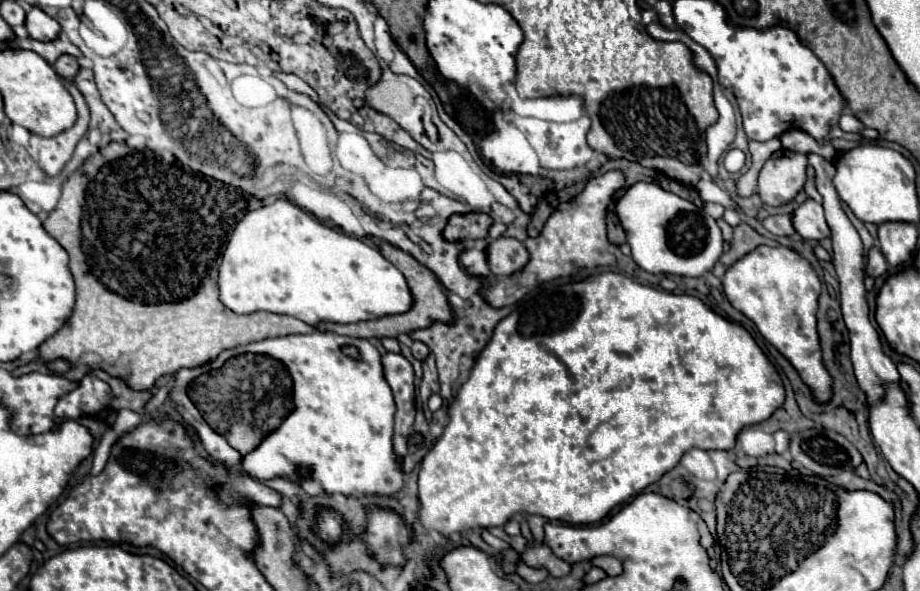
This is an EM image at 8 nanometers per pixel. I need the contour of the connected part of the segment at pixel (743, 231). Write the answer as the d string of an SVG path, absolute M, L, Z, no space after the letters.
M740 223L736 229L734 229L734 239L730 243L730 249L718 259L718 263L714 265L714 275L716 277L722 277L726 273L726 269L736 263L738 259L742 259L746 253L750 253L752 249L756 249L758 245L770 245L770 239L762 237L760 233L756 233L750 225L746 223Z

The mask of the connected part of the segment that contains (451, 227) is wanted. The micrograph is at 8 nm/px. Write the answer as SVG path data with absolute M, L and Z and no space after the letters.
M464 213L452 215L444 229L444 237L448 241L462 241L462 239L484 239L492 225L492 217L488 213Z

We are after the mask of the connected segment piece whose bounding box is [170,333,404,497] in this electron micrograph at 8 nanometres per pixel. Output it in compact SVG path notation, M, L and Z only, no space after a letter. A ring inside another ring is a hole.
M336 333L264 339L245 347L226 350L225 354L223 351L207 365L182 369L174 379L176 381L170 391L170 399L176 401L176 411L180 413L182 421L198 433L208 455L228 469L246 471L250 477L260 481L274 477L290 477L294 481L300 481L300 471L306 471L306 475L318 481L328 495L340 493L346 497L392 495L404 483L400 461L392 453L396 403L390 385L384 379L378 351L366 339L348 339ZM344 343L356 345L362 353L362 359L354 361L346 357L340 351ZM241 353L272 355L272 359L280 359L280 363L284 363L288 367L288 373L292 375L292 399L296 401L296 409L292 411L292 415L288 415L288 419L284 419L284 423L276 431L272 431L272 435L266 435L260 447L246 455L232 449L226 437L208 427L186 393L194 377L208 370L220 369L224 360ZM276 353L280 353L280 357Z

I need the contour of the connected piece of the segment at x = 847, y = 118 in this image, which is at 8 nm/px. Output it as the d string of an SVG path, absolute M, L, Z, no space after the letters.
M844 113L844 115L840 117L840 123L838 123L838 125L840 125L844 131L854 131L854 133L858 133L858 131L864 129L862 121L856 119L856 115L852 115L852 113Z

